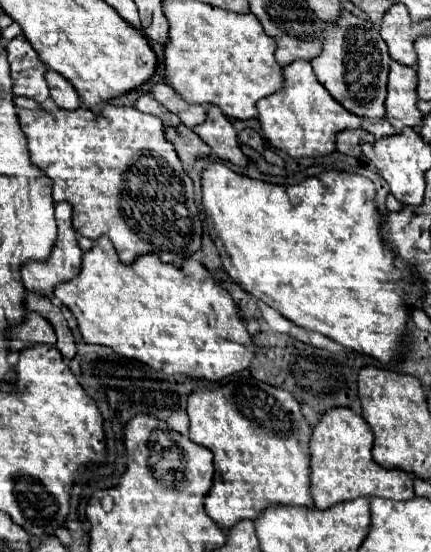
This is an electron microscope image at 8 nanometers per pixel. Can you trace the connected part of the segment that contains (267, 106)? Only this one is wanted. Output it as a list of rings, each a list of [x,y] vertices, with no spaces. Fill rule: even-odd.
[[[303,60],[283,66],[283,88],[257,102],[257,120],[269,144],[285,150],[293,158],[329,154],[335,150],[335,134],[339,130],[361,126],[359,118],[347,114],[347,110],[343,110],[327,90],[323,90],[311,64]]]

